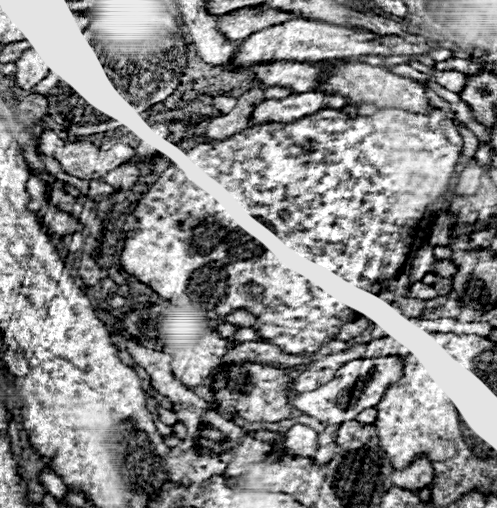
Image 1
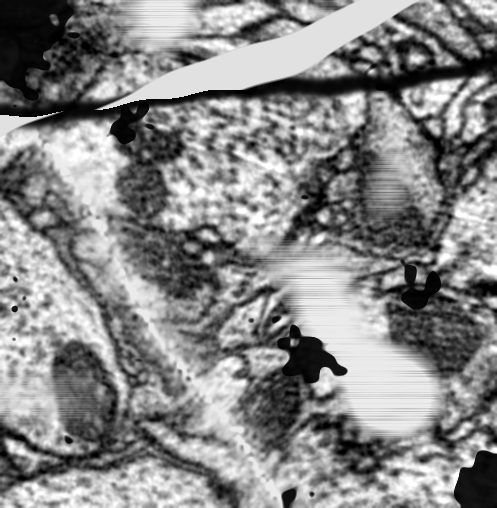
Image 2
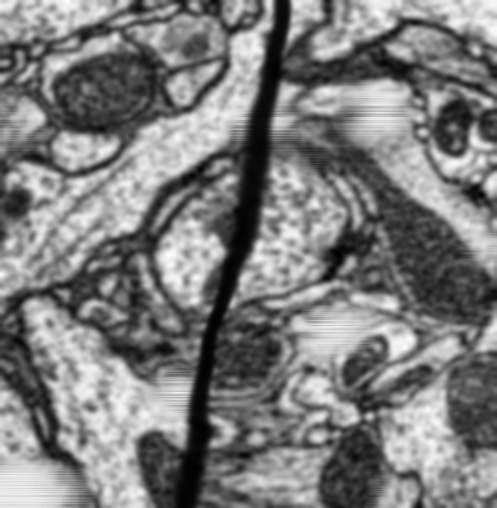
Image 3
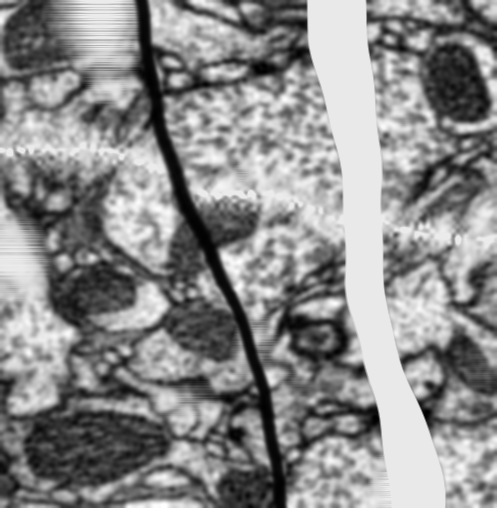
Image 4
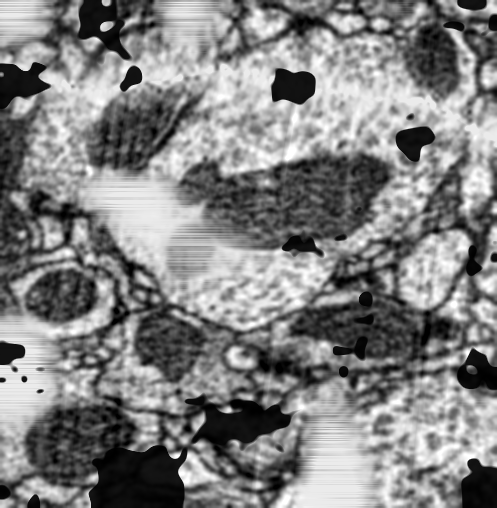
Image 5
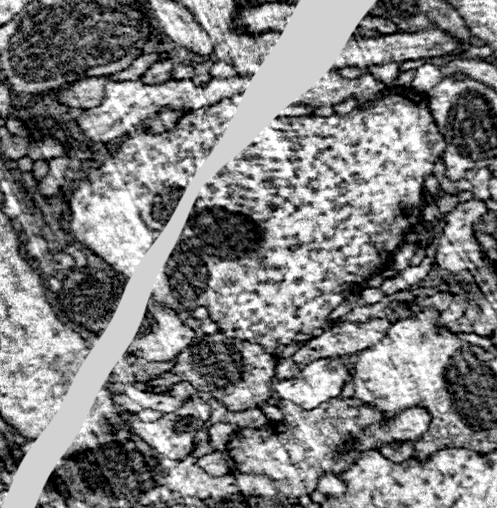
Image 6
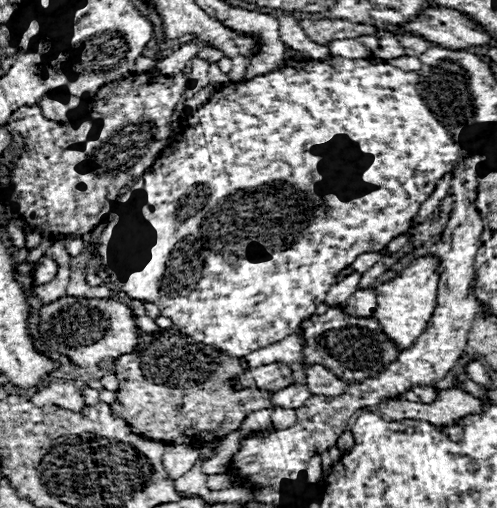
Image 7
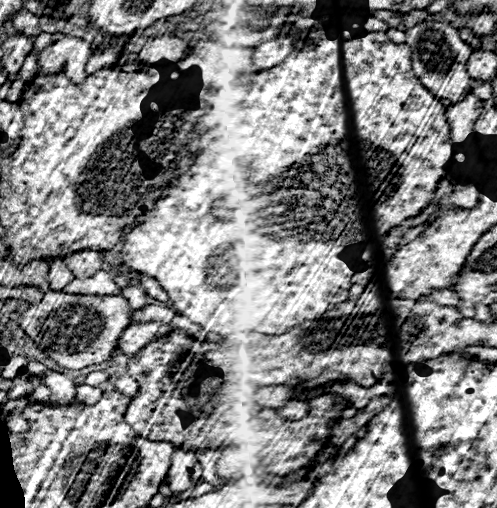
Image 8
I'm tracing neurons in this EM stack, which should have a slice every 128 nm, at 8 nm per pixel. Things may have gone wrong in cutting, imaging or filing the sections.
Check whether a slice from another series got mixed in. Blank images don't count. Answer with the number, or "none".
none

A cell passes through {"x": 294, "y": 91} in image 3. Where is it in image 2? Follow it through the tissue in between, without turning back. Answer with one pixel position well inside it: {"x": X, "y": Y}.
{"x": 227, "y": 21}

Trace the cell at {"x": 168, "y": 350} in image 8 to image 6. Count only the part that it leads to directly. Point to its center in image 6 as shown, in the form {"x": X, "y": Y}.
{"x": 240, "y": 374}

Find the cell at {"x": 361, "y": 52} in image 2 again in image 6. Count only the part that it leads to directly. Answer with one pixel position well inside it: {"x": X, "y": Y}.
{"x": 426, "y": 77}

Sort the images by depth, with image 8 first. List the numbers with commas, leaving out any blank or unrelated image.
8, 5, 7, 4, 6, 1, 2, 3

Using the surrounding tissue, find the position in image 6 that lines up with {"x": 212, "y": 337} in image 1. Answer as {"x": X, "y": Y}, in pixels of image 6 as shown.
{"x": 197, "y": 326}

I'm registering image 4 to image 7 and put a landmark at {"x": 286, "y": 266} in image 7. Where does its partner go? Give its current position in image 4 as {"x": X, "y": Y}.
{"x": 256, "y": 263}

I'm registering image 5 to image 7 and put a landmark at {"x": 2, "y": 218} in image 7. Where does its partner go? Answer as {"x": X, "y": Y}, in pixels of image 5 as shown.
{"x": 19, "y": 183}

